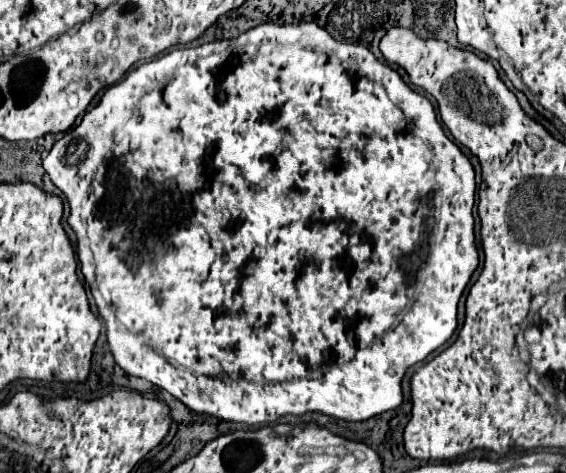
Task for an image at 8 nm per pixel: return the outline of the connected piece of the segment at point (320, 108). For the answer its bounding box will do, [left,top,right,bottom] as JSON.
[43,22,479,424]

